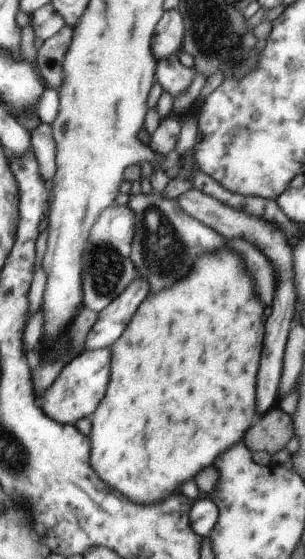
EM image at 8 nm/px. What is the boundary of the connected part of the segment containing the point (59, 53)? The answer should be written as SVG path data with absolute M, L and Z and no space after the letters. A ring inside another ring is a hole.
M66 24L57 34L44 41L38 50L40 74L48 86L57 92L65 78L64 62L74 39L74 32L74 26Z

